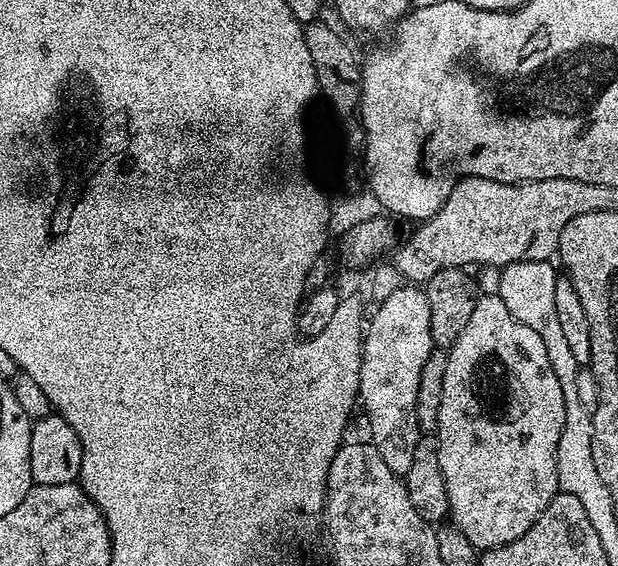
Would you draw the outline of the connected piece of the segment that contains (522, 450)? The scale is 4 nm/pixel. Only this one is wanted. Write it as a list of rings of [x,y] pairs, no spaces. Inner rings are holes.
[[[484,295],[477,300],[474,311],[470,315],[470,323],[466,323],[462,335],[458,335],[458,339],[450,346],[447,356],[444,394],[437,415],[436,429],[438,434],[440,433],[438,452],[442,463],[442,475],[446,479],[450,517],[455,527],[465,533],[466,538],[476,550],[497,549],[506,543],[514,543],[514,539],[526,535],[526,531],[530,531],[530,527],[534,527],[534,523],[542,515],[542,511],[546,511],[546,507],[555,499],[560,488],[556,452],[563,425],[566,423],[562,383],[558,381],[558,376],[555,375],[551,366],[550,356],[547,354],[546,343],[543,341],[542,335],[509,316],[504,301],[497,295]]]

